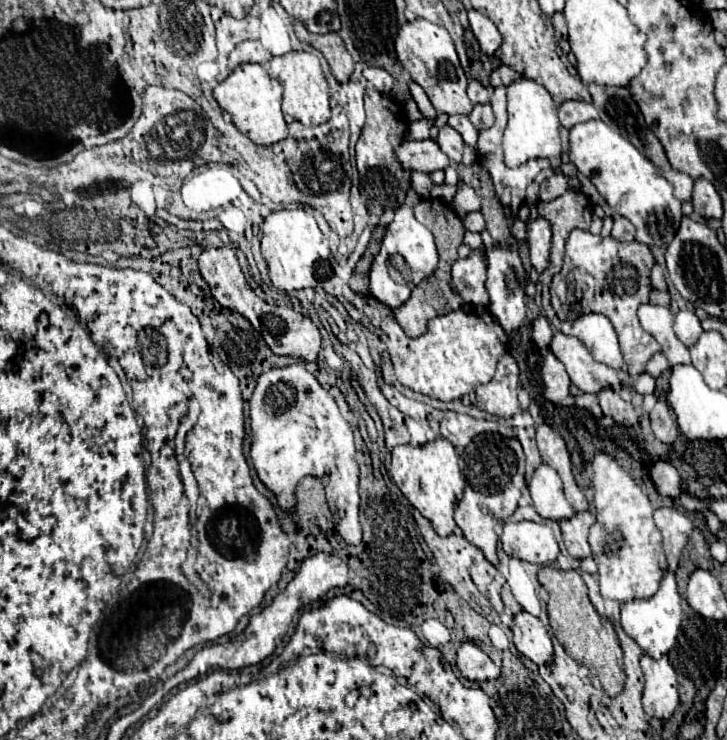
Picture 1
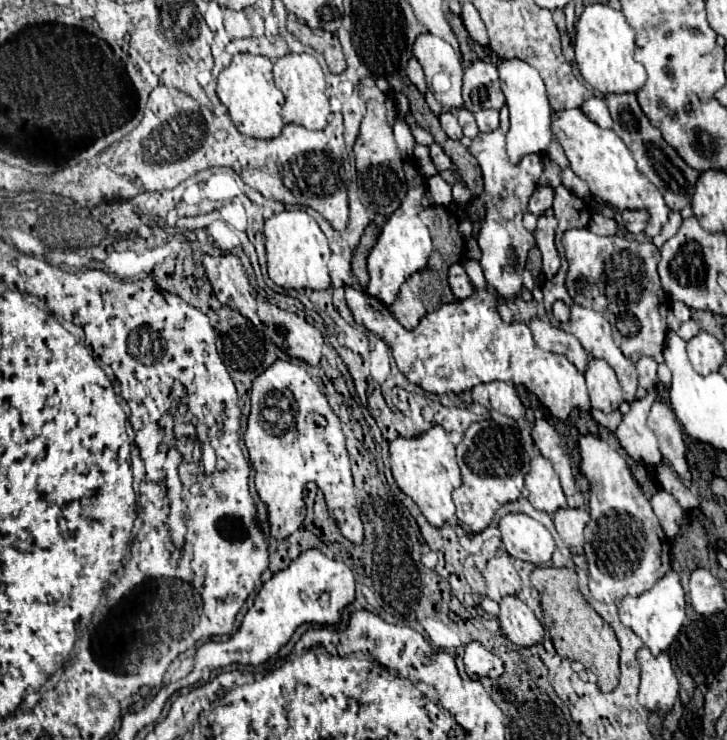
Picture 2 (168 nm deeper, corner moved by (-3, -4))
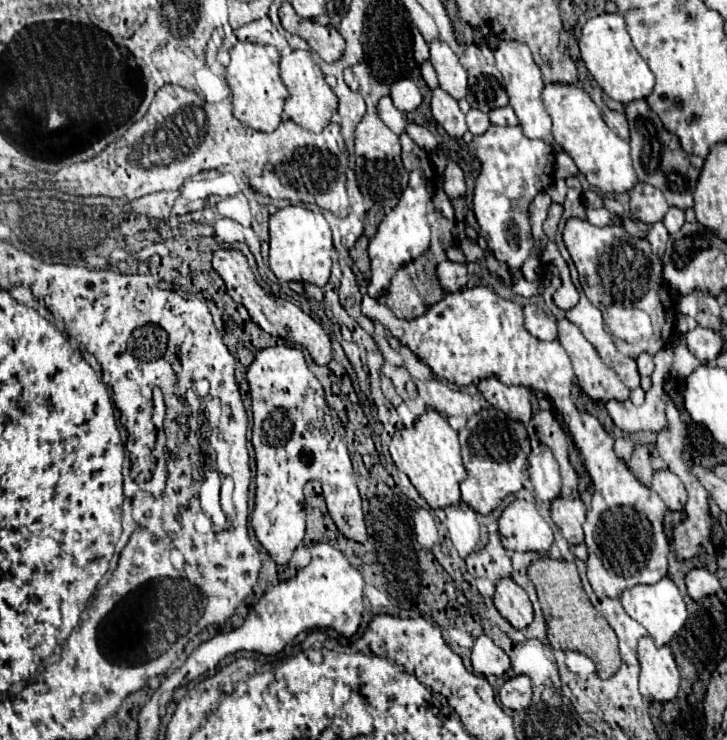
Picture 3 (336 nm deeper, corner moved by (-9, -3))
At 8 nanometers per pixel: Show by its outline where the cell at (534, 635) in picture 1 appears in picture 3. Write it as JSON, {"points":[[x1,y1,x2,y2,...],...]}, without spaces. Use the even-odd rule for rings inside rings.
{"points":[[504,579,496,585,494,605,500,611,500,615,518,631,526,629,534,619,532,603,526,591,520,585,516,585,512,579]]}

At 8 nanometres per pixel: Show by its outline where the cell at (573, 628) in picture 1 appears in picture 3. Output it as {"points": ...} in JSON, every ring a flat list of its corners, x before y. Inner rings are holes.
{"points":[[542,557,530,563,528,577,536,585,538,601,548,625,548,641,556,641,562,651,578,651,590,657,596,663,596,673,600,679,610,679,622,665,618,653,618,637,614,629,606,623,606,619,594,609,588,601,582,581,578,577,576,565,570,561,558,561,550,557]]}

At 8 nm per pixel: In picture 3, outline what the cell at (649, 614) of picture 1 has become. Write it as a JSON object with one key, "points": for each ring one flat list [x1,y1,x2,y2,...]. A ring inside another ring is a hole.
{"points":[[664,577,656,585,636,585,632,589,626,589,622,593,620,601,622,601,624,611,650,633,650,637,654,639,654,643,658,647,670,643,670,639,684,627,686,617,688,617,688,611,686,603,682,599,682,593,678,591,676,583,670,577]]}

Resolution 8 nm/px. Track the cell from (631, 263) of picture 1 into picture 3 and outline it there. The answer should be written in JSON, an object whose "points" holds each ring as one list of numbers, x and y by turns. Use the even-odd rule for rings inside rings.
{"points":[[568,219,564,229,564,243,578,269,580,285,592,305,596,305,598,309,606,309,614,303,624,303,646,311,654,325,654,335,646,351,650,355,656,355,660,349,670,345,670,339,674,335,676,311,670,291,662,279,660,257,652,253,652,247,646,239,632,237,618,225,594,227,582,219]]}

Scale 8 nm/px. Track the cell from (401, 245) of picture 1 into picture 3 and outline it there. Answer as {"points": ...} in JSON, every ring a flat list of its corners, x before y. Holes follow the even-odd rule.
{"points":[[402,135,400,141,402,141,402,163,406,171,414,171,414,173,410,173,410,183,402,193,398,205,384,217,384,221,378,225,378,231,368,245,368,253,372,261,372,279,370,279,368,295,374,299,382,297,388,291,390,279,398,269,418,259,430,247,430,225,426,219,426,203,434,193,434,169,428,153,420,149,408,135]]}

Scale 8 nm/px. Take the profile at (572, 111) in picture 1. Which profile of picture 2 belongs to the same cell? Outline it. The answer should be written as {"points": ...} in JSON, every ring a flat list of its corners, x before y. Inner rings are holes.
{"points":[[590,98,582,104,582,112,592,120,596,122,600,128,612,128,612,118,610,118,610,112,608,112,608,106,602,98]]}

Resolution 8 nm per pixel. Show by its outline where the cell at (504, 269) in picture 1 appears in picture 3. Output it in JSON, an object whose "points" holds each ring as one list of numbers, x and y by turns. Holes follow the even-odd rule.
{"points":[[492,125,484,135,474,137,468,147,474,149,476,157,482,163,480,175,476,177,476,189,474,189,474,215,480,225,480,235,486,239,488,249,492,251,492,255,498,261,508,265,508,269,518,271,534,249,534,237,532,237,532,229,530,229,530,221,528,221,528,205,532,203,532,199,538,193,542,193,550,187,552,173,554,173,554,151,550,145,546,145,540,139,524,137,522,129,518,125,516,127]]}

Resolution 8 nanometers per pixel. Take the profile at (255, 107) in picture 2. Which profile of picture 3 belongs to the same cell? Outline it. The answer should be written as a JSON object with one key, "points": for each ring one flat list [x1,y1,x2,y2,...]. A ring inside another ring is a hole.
{"points":[[236,43,230,49,230,57,232,61,226,67,226,81,232,89,234,117,254,131,272,133,282,121,284,103,288,99,288,89,282,85,282,79,278,75,280,53,270,45]]}

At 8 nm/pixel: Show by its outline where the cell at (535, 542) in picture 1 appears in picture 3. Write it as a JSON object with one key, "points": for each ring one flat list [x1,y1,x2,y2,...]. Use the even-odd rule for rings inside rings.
{"points":[[516,499,498,519,500,539,508,551,536,551,548,553,554,543,550,525,542,519,536,507,528,501]]}

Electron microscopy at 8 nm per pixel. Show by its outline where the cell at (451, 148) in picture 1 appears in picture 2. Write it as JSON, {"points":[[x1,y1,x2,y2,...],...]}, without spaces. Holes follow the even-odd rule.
{"points":[[442,112,442,114,438,116,438,120,440,120,444,132,446,132,452,140,460,140,460,138,462,138,462,126,458,124,458,120,456,120,456,116,454,116,452,112]]}

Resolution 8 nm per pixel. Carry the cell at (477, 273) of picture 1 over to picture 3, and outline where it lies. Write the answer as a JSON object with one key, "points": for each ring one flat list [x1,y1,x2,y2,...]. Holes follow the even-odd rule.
{"points":[[444,261,444,263,438,265,438,273,440,273,440,283,442,283,444,291,456,293,456,291,460,291,462,287,468,285,468,269,466,269,466,265]]}

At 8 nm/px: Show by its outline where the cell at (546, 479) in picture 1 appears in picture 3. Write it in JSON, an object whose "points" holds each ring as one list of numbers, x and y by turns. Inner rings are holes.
{"points":[[534,441,528,463,528,477,534,487,534,497,538,501,554,501,560,497,562,477,552,451,546,445]]}

